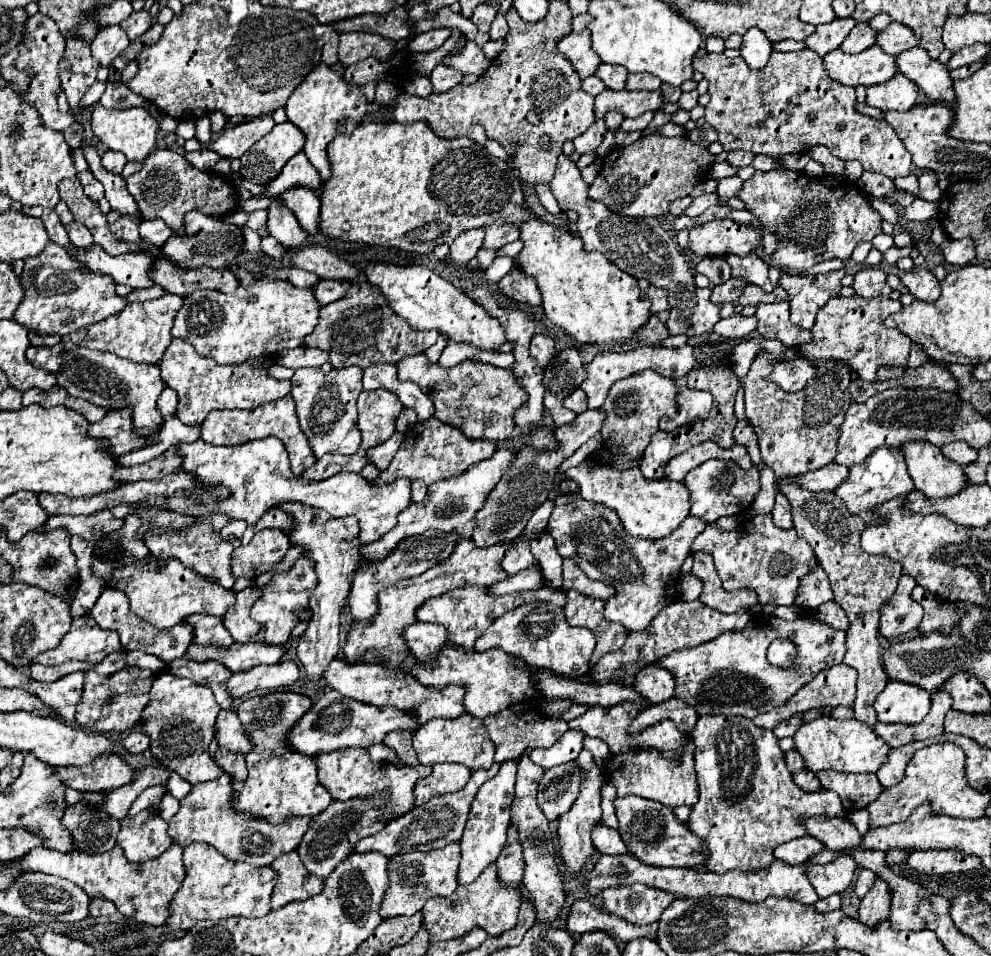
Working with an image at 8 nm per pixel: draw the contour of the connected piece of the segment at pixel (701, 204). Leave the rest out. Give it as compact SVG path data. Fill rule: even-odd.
M718 192L702 194L702 196L694 198L694 202L684 210L684 214L686 214L686 216L700 216L708 206L714 206L714 204L720 204L720 196L718 196Z

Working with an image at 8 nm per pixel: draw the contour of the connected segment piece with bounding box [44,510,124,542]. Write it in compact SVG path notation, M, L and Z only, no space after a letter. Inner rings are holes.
M108 510L94 512L92 516L50 516L48 522L44 524L44 530L56 530L56 528L66 528L70 534L78 534L90 542L98 540L102 534L122 530L124 528L124 518L112 518Z

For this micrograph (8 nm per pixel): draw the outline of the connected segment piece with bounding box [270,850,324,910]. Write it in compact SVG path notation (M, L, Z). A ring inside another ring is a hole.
M294 850L286 852L284 856L278 856L270 866L278 874L278 880L276 880L276 886L272 892L274 910L288 902L294 902L294 900L312 898L312 896L320 894L324 888L324 882L318 876L312 876L304 868L304 864L300 862L300 858Z

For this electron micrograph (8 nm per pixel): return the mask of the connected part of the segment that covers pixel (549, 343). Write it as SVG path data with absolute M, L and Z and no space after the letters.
M536 334L532 338L532 342L530 342L530 356L544 370L552 362L552 356L556 356L556 344L554 344L554 340L550 336L546 336L546 334Z

